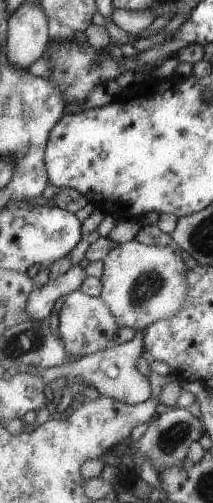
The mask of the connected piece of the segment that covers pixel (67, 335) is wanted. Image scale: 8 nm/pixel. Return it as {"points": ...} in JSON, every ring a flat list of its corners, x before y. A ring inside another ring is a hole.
{"points":[[77,290,68,294,58,312,58,329,63,342,64,351,69,357,96,353,112,344,111,336,119,329,112,312,105,302,97,297,90,297]]}

